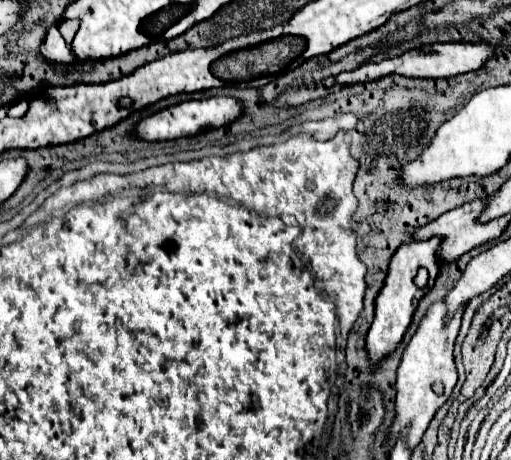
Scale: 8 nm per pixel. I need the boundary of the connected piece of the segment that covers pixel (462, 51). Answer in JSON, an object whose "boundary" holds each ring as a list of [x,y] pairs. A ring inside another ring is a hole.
{"boundary":[[[450,42],[450,44],[432,44],[432,46],[422,46],[424,50],[412,50],[406,52],[398,58],[388,58],[382,62],[368,62],[362,68],[356,68],[352,72],[342,72],[334,78],[328,78],[324,82],[324,86],[332,86],[332,84],[356,84],[356,82],[370,82],[370,80],[378,80],[382,76],[388,74],[400,74],[400,76],[412,76],[412,78],[450,78],[450,76],[458,76],[464,72],[472,72],[472,70],[480,70],[492,56],[494,56],[494,48],[490,48],[490,44],[466,44],[466,42]]]}

